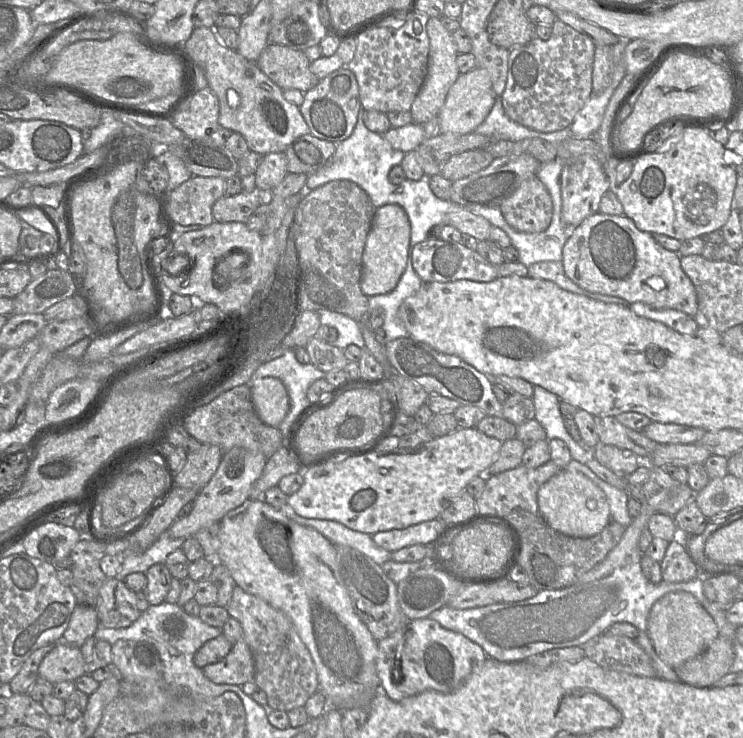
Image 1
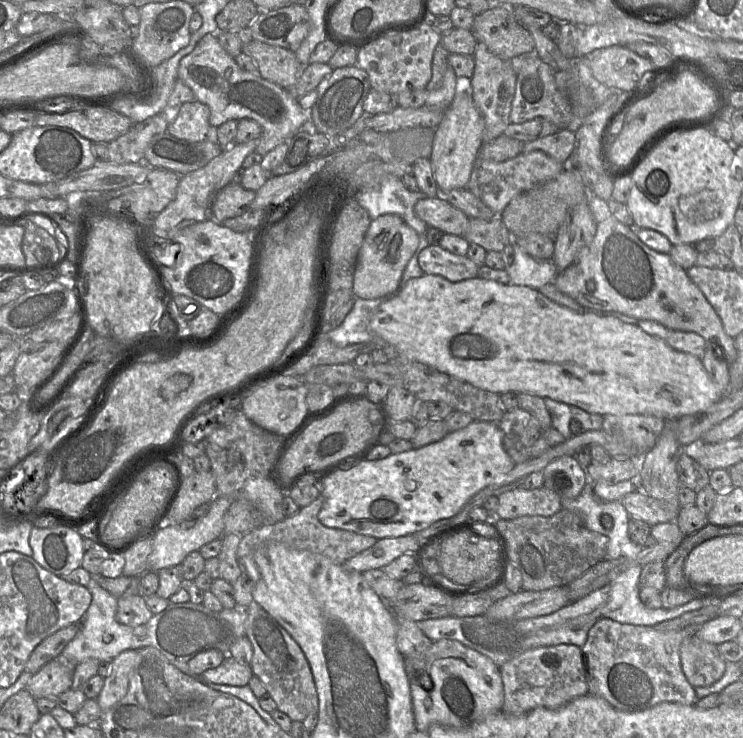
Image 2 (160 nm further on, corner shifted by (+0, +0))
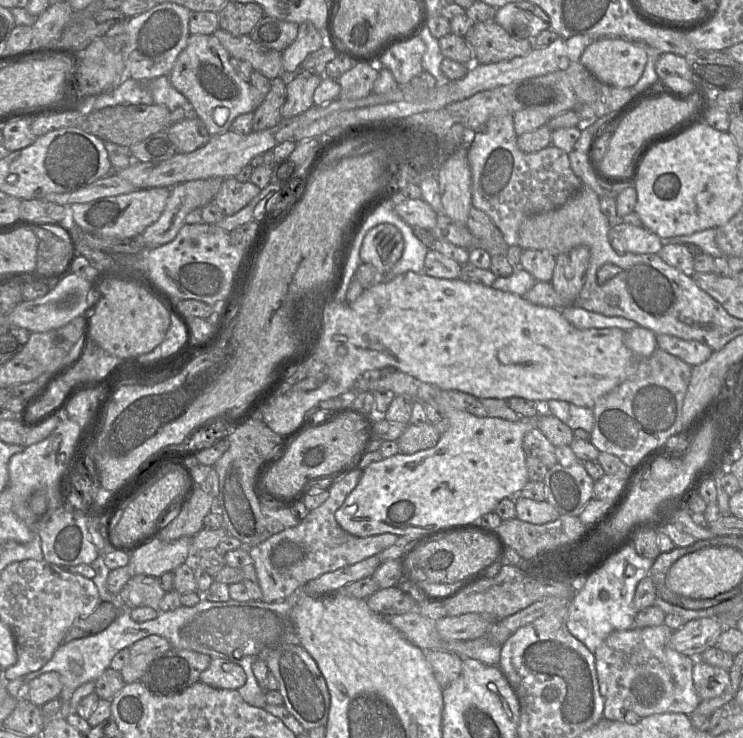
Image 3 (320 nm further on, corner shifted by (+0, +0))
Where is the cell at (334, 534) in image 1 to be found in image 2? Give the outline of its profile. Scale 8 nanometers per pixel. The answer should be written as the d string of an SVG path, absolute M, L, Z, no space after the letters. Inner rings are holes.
M319 495L309 505L300 508L296 515L286 517L274 524L264 525L254 529L242 537L237 551L237 561L241 574L234 583L231 583L234 589L234 598L238 606L247 607L253 601L253 589L260 577L254 554L261 545L266 543L282 543L293 549L307 550L323 555L332 562L342 565L378 541L378 539L372 536L365 536L348 530L324 526L318 519L322 505L323 497Z

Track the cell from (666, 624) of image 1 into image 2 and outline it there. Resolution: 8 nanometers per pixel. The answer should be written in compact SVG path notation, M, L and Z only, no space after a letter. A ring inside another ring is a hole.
M689 634L680 647L683 673L693 688L706 687L724 674L726 663L716 645Z

